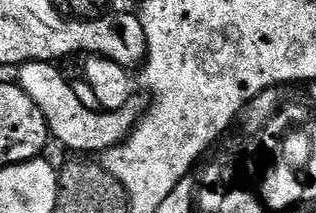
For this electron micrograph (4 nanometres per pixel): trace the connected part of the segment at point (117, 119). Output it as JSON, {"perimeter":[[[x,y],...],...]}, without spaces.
{"perimeter":[[[31,60],[29,64],[23,64],[17,69],[16,83],[40,106],[44,114],[46,124],[50,128],[50,135],[56,141],[59,140],[66,148],[71,148],[74,154],[101,154],[117,144],[123,144],[131,132],[138,127],[139,120],[146,112],[148,100],[142,94],[135,94],[128,98],[127,104],[120,106],[120,110],[111,112],[86,110],[76,98],[73,83],[62,77],[62,72],[57,63]]]}

